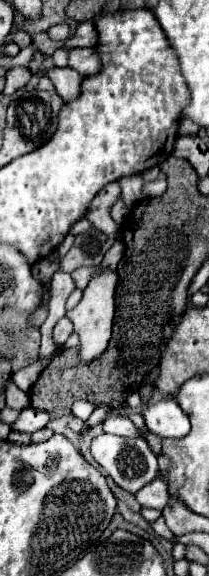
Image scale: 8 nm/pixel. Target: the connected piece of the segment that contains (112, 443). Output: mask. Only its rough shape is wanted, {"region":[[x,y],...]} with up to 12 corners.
{"region":[[101,433],[91,455],[121,489],[137,493],[159,471],[141,437]]}

